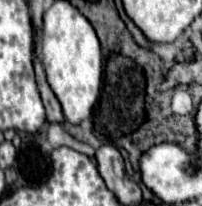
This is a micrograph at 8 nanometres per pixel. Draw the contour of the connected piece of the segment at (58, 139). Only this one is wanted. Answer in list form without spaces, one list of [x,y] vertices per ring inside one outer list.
[[[48,123],[48,141],[50,141],[50,145],[52,145],[54,149],[66,145],[66,147],[72,147],[72,149],[88,155],[88,157],[96,163],[94,149],[92,149],[90,145],[86,145],[86,143],[80,143],[80,141],[74,139],[72,135],[68,135],[68,133],[62,129],[62,125],[58,125],[58,123]]]

